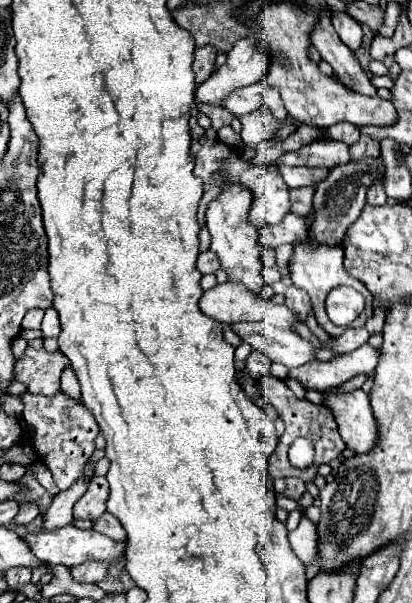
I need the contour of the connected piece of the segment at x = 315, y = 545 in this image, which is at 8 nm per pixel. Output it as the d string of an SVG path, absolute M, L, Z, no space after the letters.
M303 515L299 527L289 533L289 543L295 555L307 567L307 581L311 581L319 573L319 531L317 525Z

